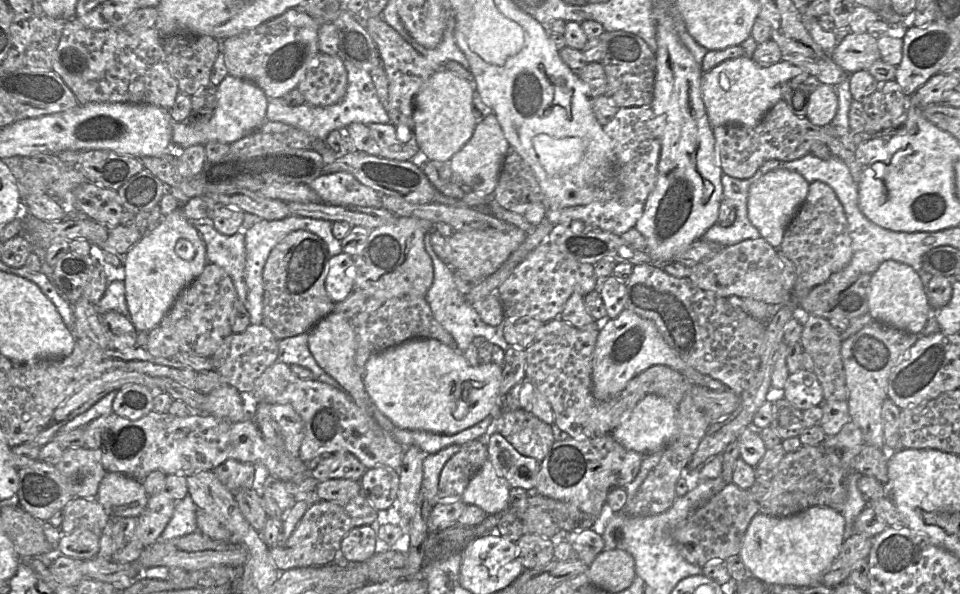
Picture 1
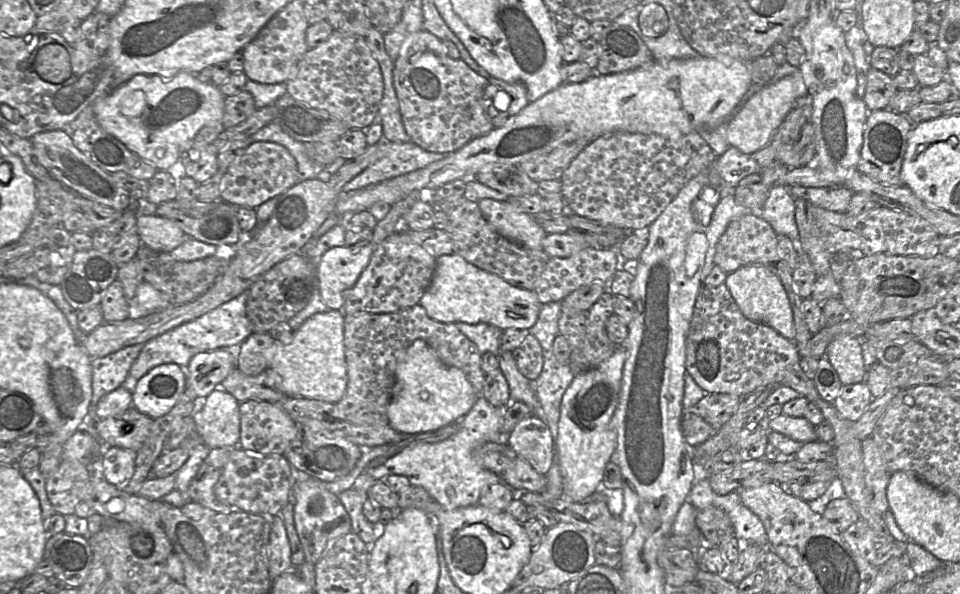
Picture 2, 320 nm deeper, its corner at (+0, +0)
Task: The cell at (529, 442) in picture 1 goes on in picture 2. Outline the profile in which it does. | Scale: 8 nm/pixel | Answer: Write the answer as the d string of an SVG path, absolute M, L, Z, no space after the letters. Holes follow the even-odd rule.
M500 352L498 369L502 371L508 382L511 402L520 401L525 403L531 409L532 415L538 416L546 423L533 383L519 371L512 352Z

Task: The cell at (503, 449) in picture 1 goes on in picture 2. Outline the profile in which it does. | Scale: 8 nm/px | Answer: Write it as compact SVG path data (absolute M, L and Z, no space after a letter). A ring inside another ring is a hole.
M531 414L519 421L504 440L518 455L527 460L536 472L547 474L554 458L554 441L548 425L542 419Z

